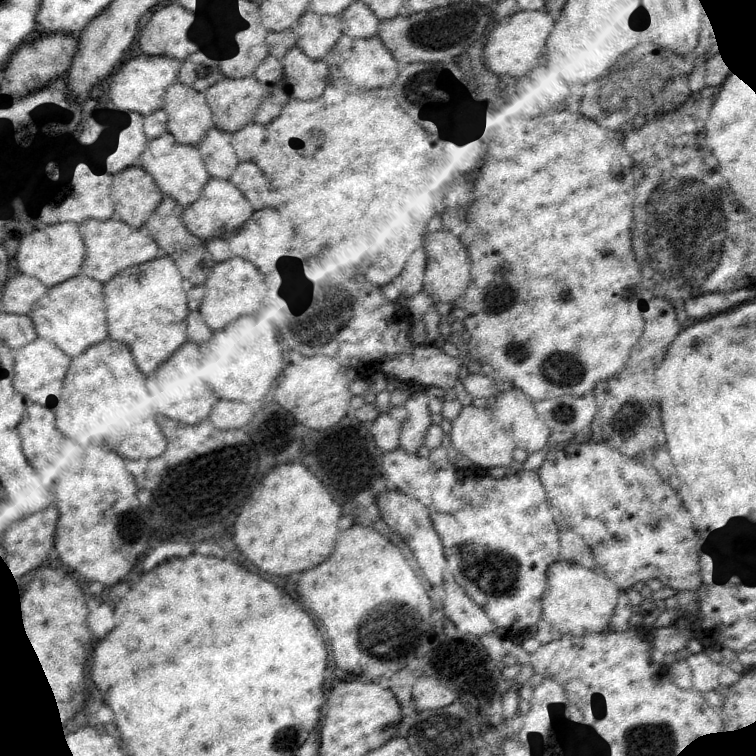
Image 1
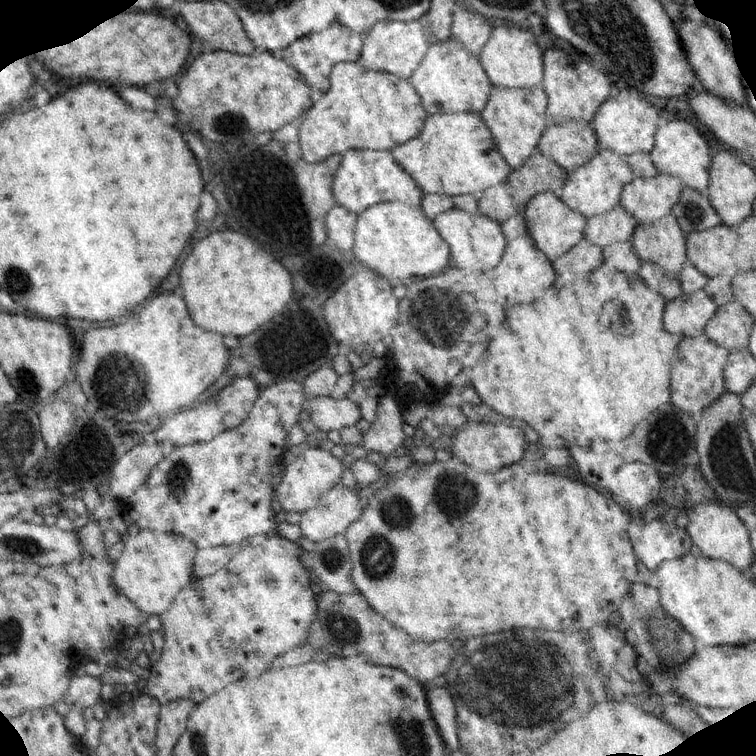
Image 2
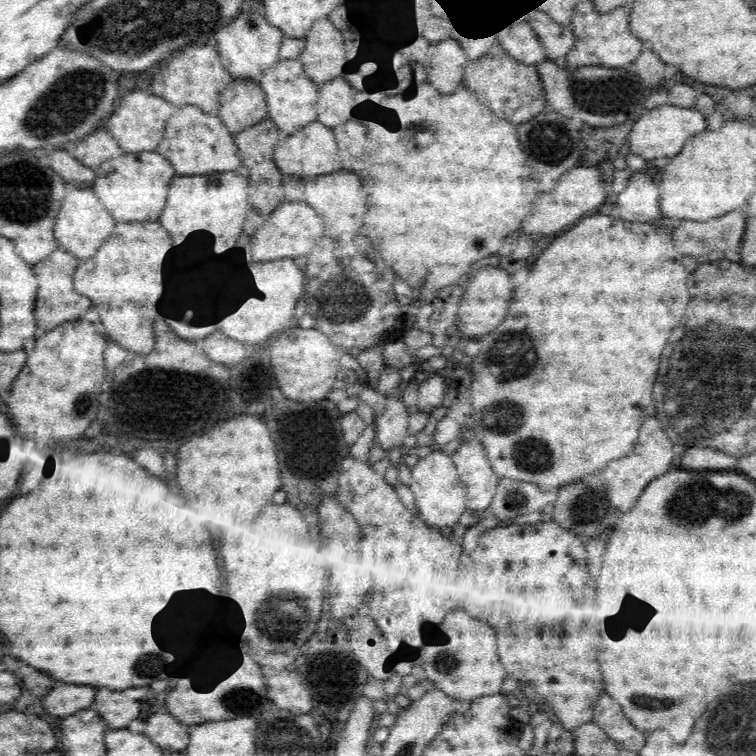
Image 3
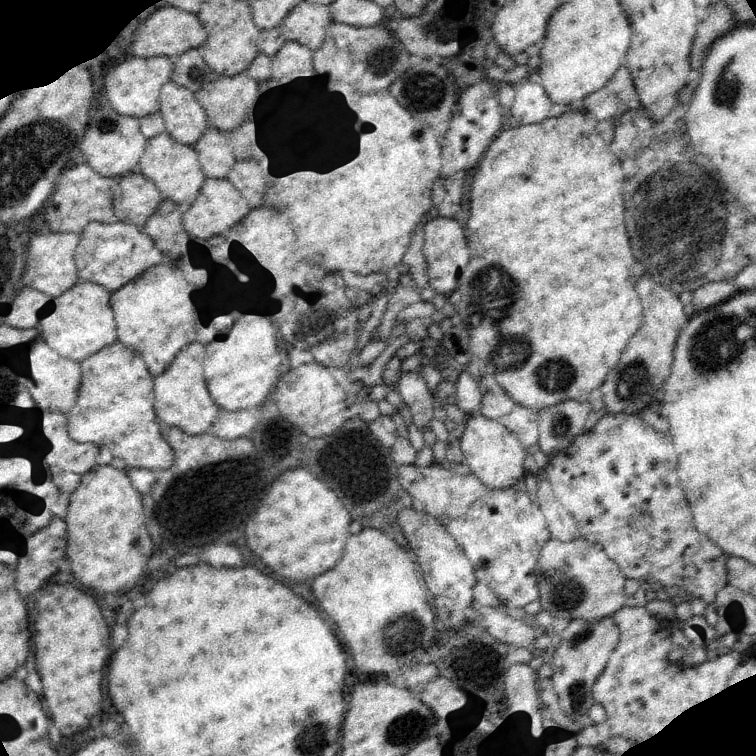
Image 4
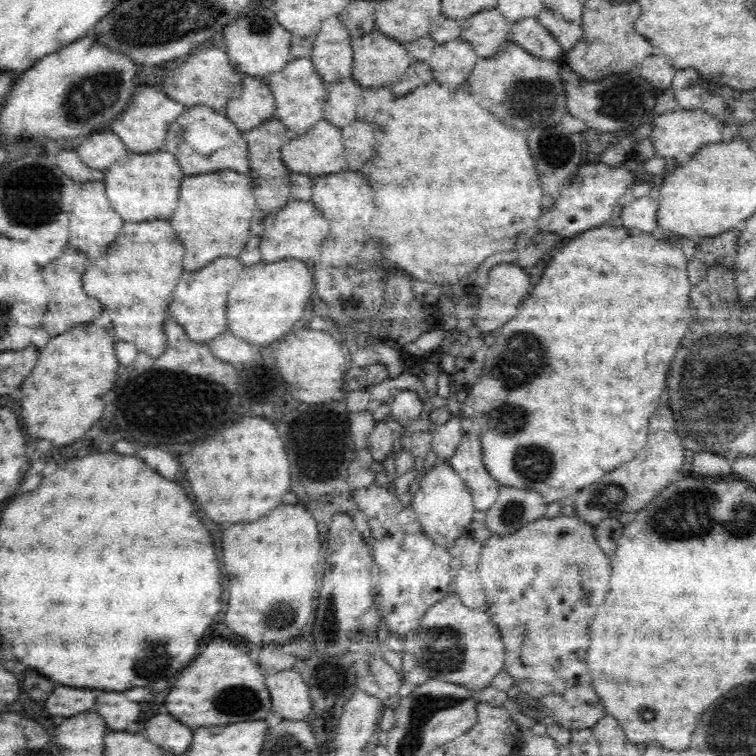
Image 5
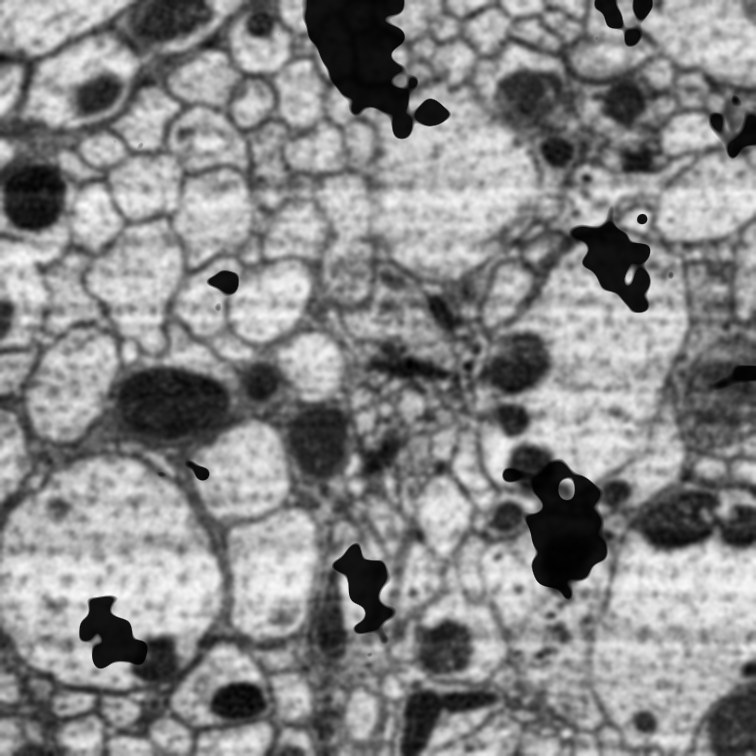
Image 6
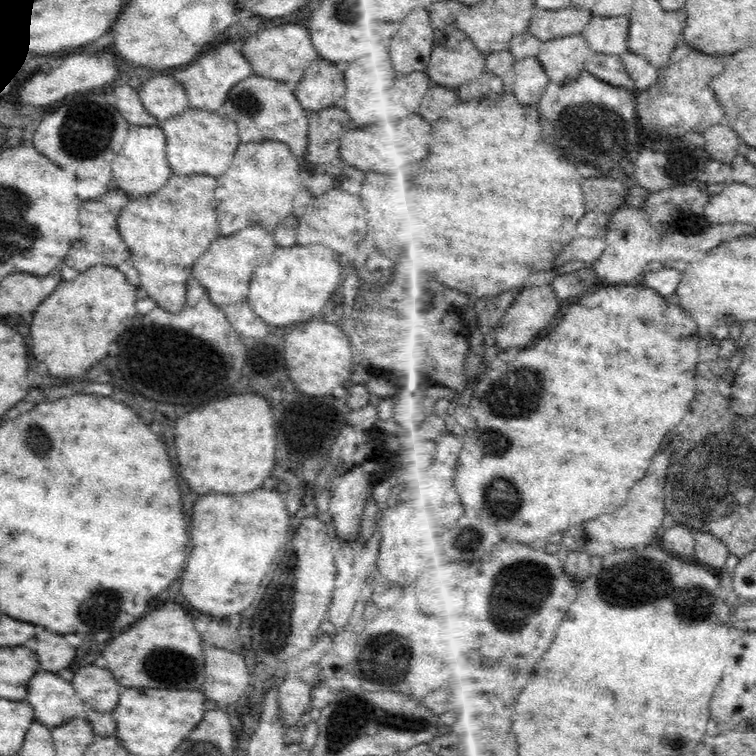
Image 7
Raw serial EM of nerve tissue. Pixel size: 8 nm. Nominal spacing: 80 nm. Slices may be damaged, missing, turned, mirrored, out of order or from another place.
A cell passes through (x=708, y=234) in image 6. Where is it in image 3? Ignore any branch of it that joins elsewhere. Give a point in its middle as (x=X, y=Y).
(x=718, y=171)

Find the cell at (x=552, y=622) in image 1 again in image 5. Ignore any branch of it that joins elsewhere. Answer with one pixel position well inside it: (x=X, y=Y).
(x=455, y=644)

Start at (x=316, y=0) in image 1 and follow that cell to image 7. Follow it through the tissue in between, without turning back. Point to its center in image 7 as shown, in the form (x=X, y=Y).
(x=606, y=36)

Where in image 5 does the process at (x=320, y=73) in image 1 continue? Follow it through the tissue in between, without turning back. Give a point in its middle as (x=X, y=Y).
(x=453, y=62)

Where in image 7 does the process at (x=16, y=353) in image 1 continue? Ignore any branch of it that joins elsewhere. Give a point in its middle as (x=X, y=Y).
(x=141, y=169)

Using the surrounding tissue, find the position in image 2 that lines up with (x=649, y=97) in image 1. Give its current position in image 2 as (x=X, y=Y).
(x=651, y=648)

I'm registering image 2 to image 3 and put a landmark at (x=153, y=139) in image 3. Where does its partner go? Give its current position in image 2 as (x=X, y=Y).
(x=502, y=79)

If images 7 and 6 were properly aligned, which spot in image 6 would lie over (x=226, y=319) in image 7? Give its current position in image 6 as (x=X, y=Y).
(x=214, y=350)

